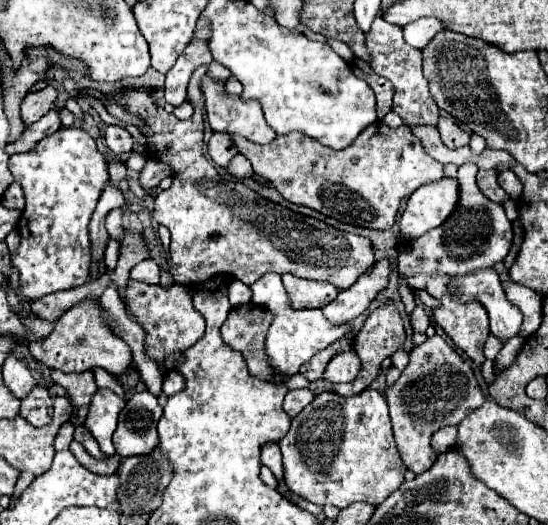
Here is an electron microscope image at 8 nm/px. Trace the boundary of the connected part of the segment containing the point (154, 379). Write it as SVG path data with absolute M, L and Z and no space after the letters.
M142 337L142 343L140 343L140 349L132 351L133 360L137 363L136 366L140 370L140 376L144 383L146 384L148 390L154 394L156 397L163 395L162 382L163 376L160 371L158 371L157 365L144 353L144 337Z

